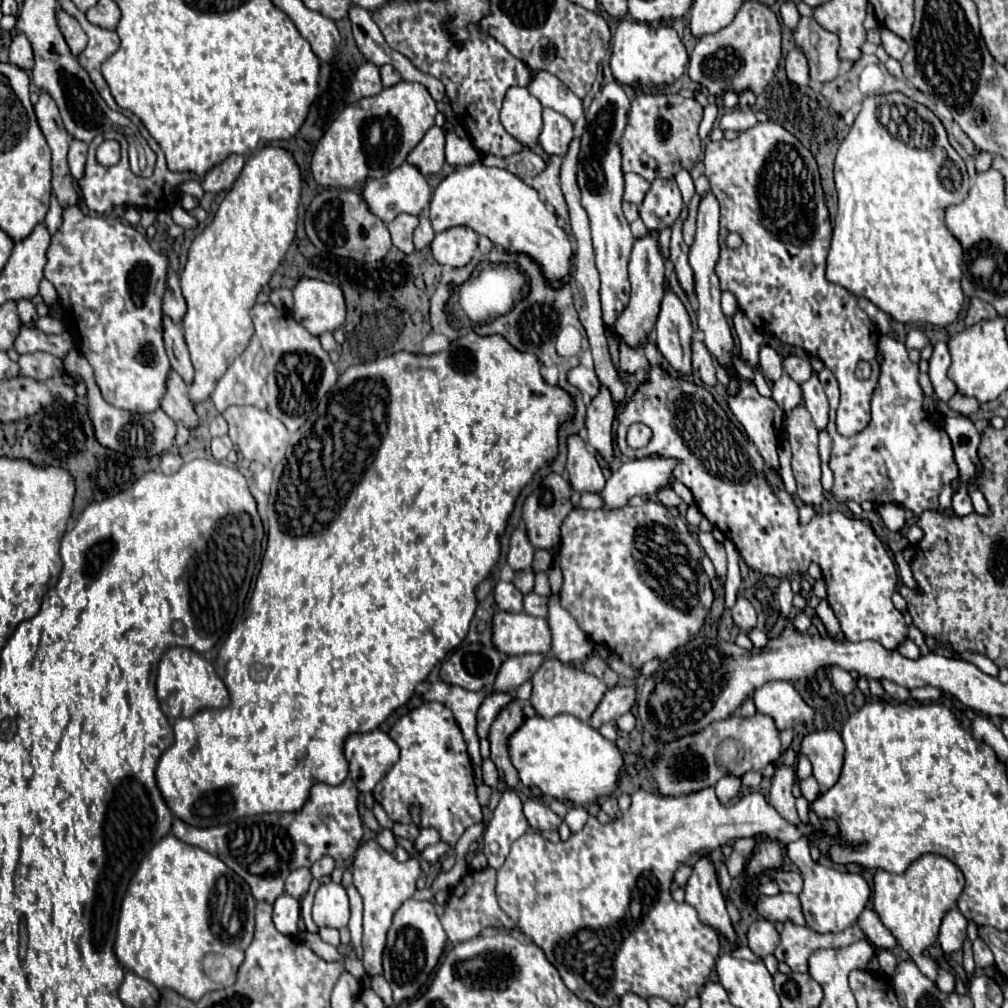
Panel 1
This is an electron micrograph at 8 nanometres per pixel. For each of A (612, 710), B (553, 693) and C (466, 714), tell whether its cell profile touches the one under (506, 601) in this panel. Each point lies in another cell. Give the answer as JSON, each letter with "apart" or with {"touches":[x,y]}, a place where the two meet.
{"A":"apart","B":"apart","C":"apart"}

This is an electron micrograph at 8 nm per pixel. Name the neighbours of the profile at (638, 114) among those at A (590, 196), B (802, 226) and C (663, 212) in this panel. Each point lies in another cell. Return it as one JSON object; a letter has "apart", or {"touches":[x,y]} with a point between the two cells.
{"A":{"touches":[622,134]},"B":{"touches":[702,150]},"C":{"touches":[663,177]}}

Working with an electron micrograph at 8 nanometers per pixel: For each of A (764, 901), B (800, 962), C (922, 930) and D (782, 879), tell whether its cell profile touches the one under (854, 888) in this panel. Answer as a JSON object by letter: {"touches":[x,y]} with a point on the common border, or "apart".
{"A":{"touches":[802,911]},"B":{"touches":[829,932]},"C":{"touches":[871,890]},"D":{"touches":[803,880]}}

